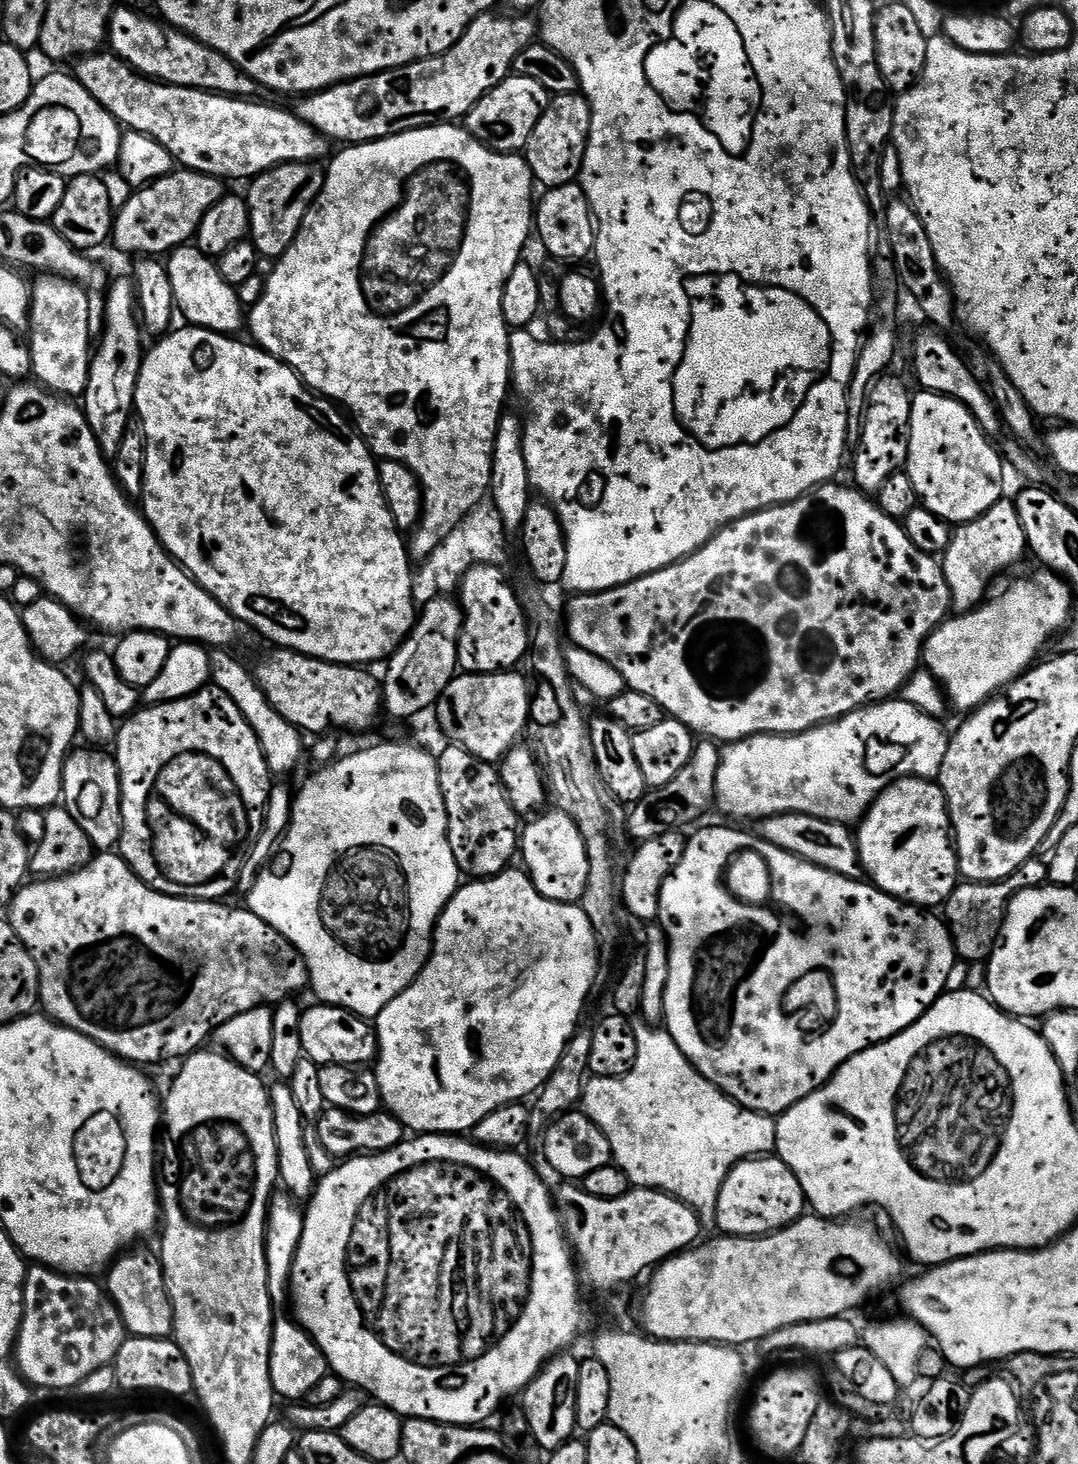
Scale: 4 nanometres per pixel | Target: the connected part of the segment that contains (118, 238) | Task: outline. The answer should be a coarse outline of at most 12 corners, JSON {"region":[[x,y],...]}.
{"region":[[175,170],[112,221],[111,243],[160,258],[185,247],[226,195],[219,176]]}

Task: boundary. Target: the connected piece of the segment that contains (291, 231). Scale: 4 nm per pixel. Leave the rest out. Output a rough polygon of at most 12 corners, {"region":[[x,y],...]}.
{"region":[[320,162],[280,164],[247,185],[250,240],[279,258],[324,189]]}

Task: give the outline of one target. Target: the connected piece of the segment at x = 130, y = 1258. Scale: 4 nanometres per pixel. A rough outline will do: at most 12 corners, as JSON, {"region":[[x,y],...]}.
{"region":[[131,1251],[107,1273],[125,1329],[167,1339],[175,1329],[155,1253]]}

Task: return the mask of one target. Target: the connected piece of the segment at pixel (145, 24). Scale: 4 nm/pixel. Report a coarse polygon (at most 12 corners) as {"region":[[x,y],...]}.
{"region":[[117,7],[112,55],[164,84],[252,98],[256,79],[187,32]]}

